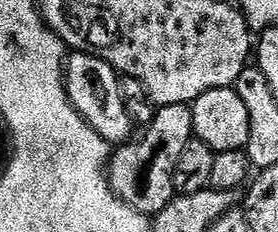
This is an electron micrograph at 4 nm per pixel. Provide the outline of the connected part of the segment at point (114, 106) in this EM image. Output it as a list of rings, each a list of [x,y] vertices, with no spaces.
[[[72,51],[65,61],[65,79],[69,102],[77,110],[77,114],[81,114],[81,118],[85,118],[85,122],[89,122],[89,126],[93,126],[93,130],[97,130],[97,134],[105,138],[107,144],[118,146],[136,139],[135,120],[123,97],[124,81],[112,64],[87,52]]]

